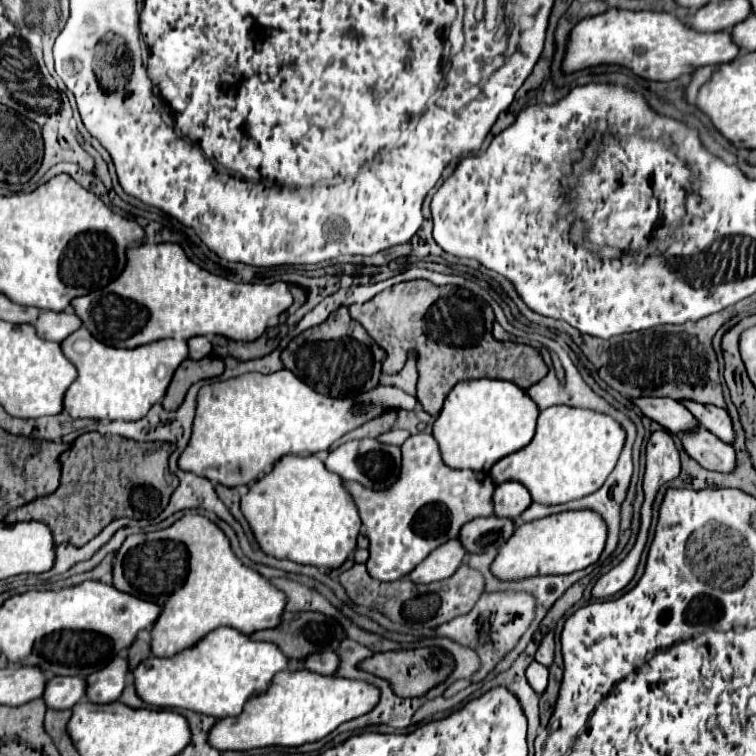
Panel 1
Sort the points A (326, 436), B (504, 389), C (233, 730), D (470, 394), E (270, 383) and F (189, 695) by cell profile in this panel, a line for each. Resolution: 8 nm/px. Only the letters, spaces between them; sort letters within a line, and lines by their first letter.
A E
B D
C
F

